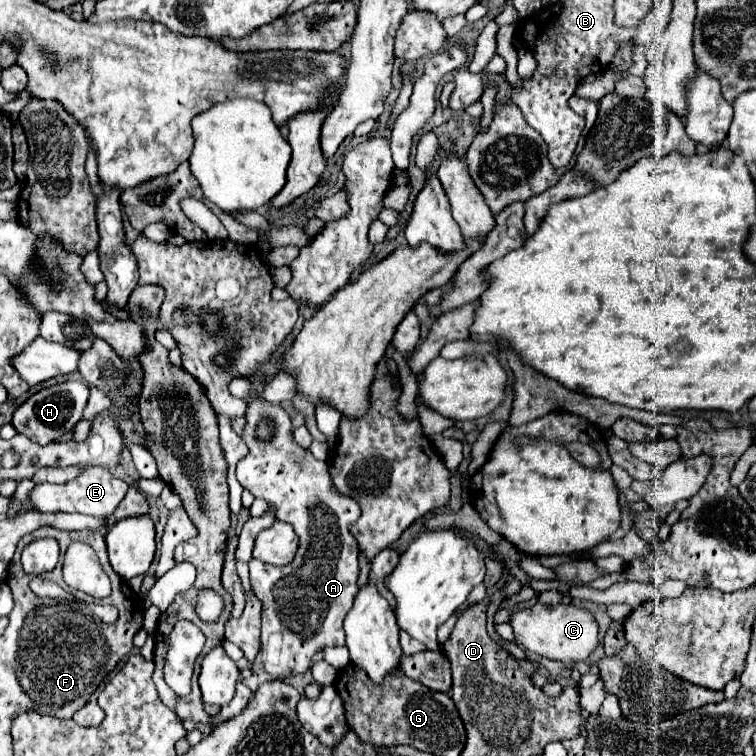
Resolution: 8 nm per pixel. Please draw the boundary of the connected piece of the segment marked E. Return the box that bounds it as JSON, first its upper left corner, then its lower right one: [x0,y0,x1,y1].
[31,468,127,518]

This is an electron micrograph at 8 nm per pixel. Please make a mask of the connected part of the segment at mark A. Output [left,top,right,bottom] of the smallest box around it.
[237,400,359,680]

